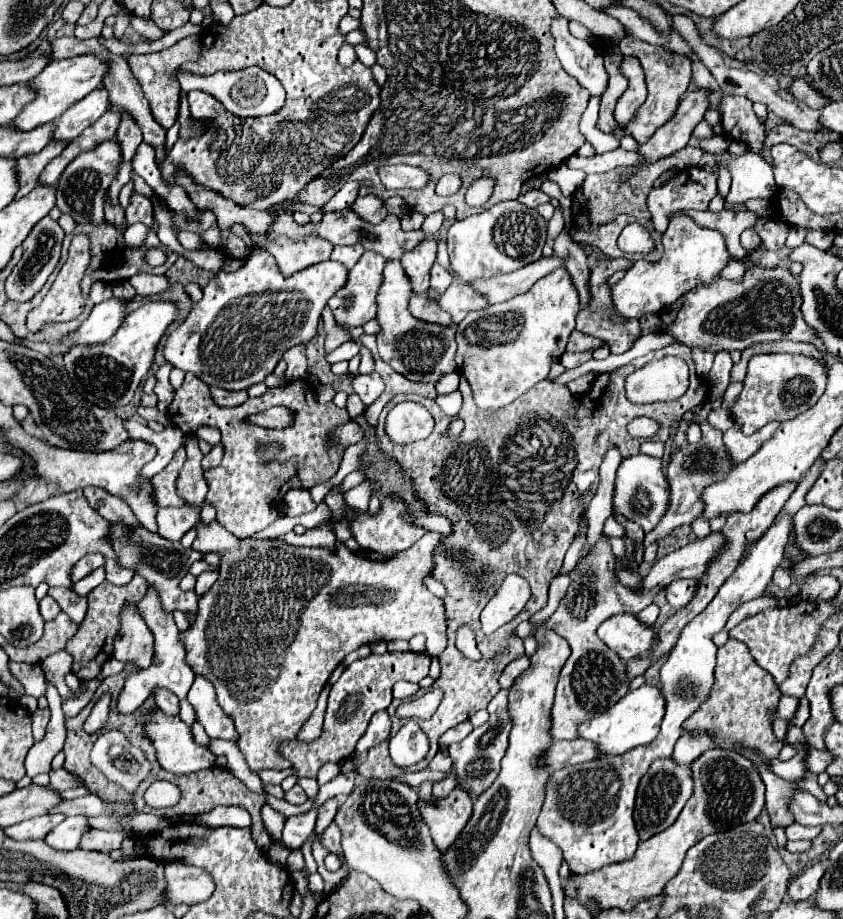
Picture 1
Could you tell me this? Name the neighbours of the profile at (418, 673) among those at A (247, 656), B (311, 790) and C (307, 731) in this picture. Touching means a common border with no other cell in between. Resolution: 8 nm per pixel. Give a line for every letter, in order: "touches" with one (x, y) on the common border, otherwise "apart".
A: touches (281, 754)
B: touches (307, 777)
C: touches (319, 734)

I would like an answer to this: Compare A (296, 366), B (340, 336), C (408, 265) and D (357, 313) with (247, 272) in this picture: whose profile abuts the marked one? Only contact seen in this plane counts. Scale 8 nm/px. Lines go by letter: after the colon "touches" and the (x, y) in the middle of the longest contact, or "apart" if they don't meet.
A: touches (292, 347)
B: touches (322, 311)
C: apart
D: touches (340, 287)

